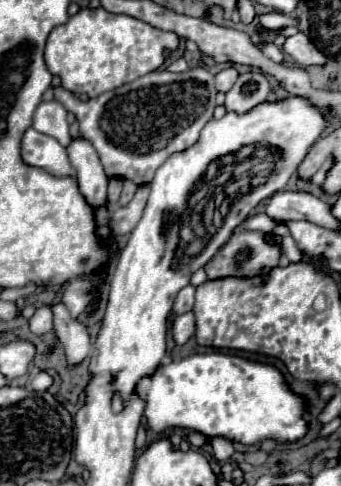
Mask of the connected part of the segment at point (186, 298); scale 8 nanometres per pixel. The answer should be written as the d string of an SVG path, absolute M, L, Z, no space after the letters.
M187 285L187 287L183 287L183 289L179 291L179 295L177 295L177 299L175 299L175 305L173 305L173 311L175 311L177 315L181 315L181 313L191 311L193 305L195 305L195 287L193 287L193 285Z

